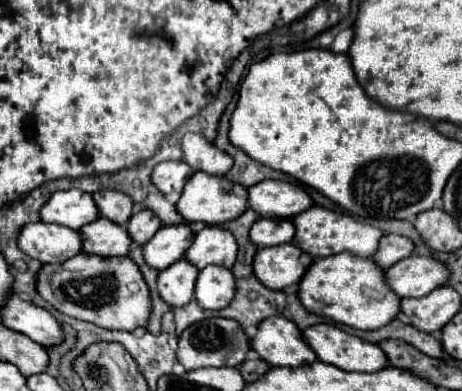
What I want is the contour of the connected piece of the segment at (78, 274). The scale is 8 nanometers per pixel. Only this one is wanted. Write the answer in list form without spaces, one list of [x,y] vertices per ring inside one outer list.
[[[82,252],[62,264],[44,264],[38,270],[38,294],[58,312],[108,330],[142,328],[152,308],[148,286],[130,258],[102,258]]]

